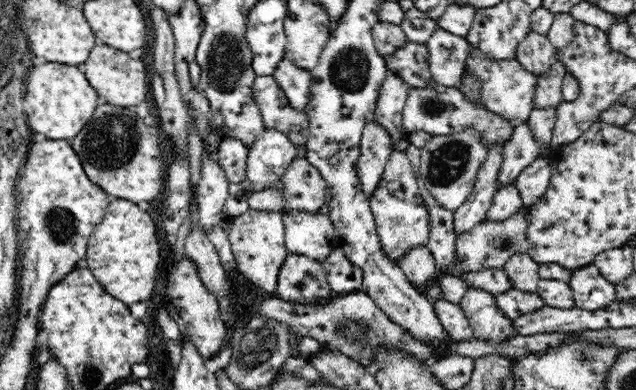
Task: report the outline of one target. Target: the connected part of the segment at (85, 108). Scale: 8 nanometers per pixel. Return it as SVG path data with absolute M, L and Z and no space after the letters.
M50 62L34 66L26 79L24 97L24 111L30 129L34 133L44 133L48 139L71 140L92 119L98 105L96 93L78 66Z

